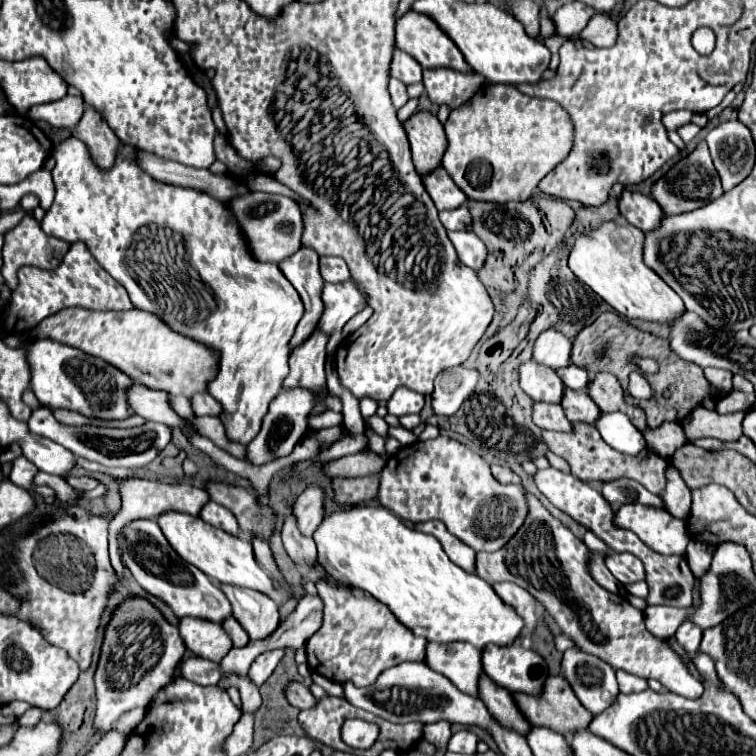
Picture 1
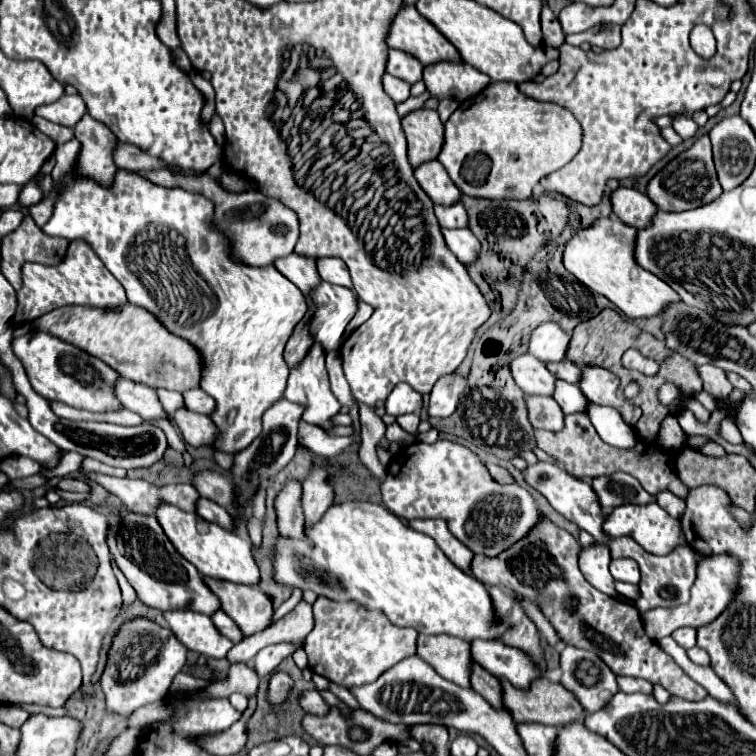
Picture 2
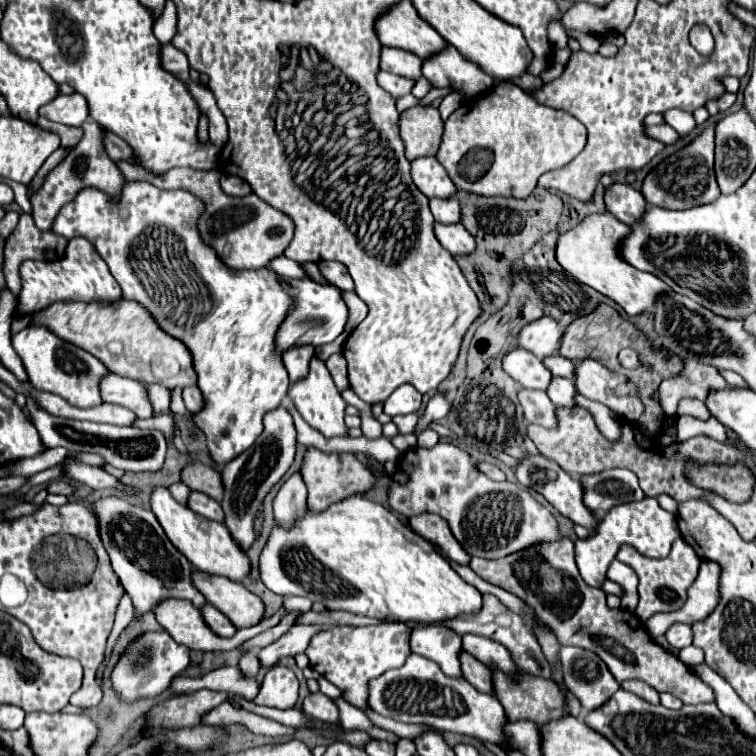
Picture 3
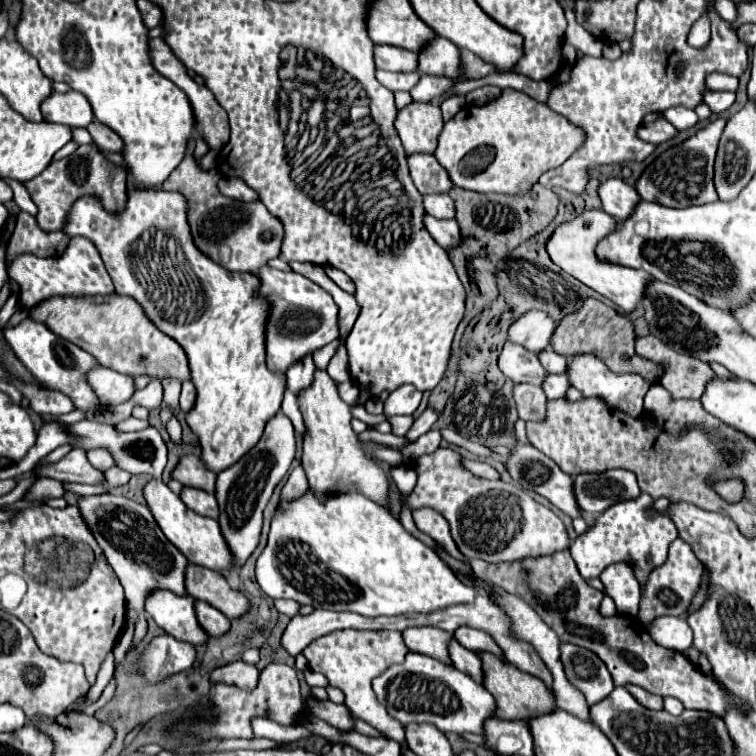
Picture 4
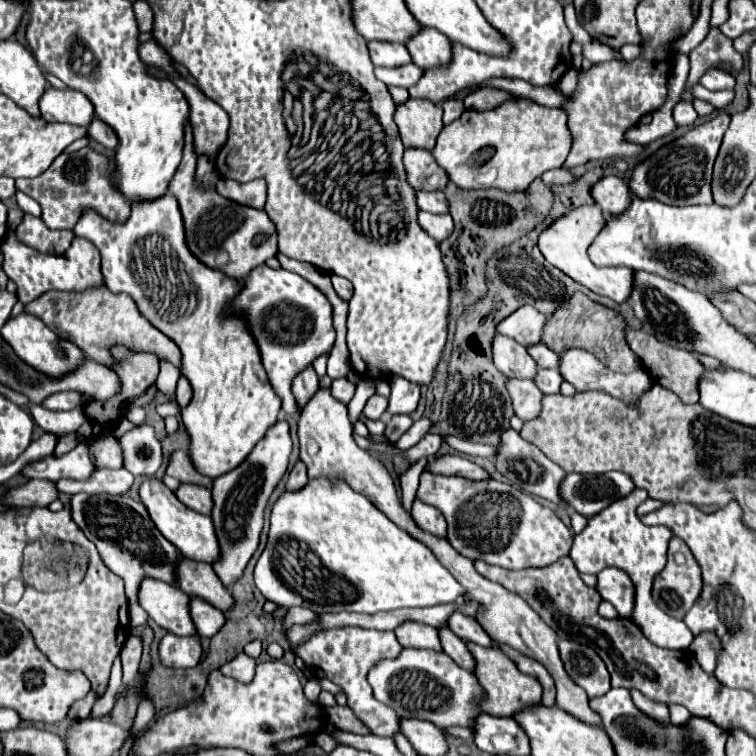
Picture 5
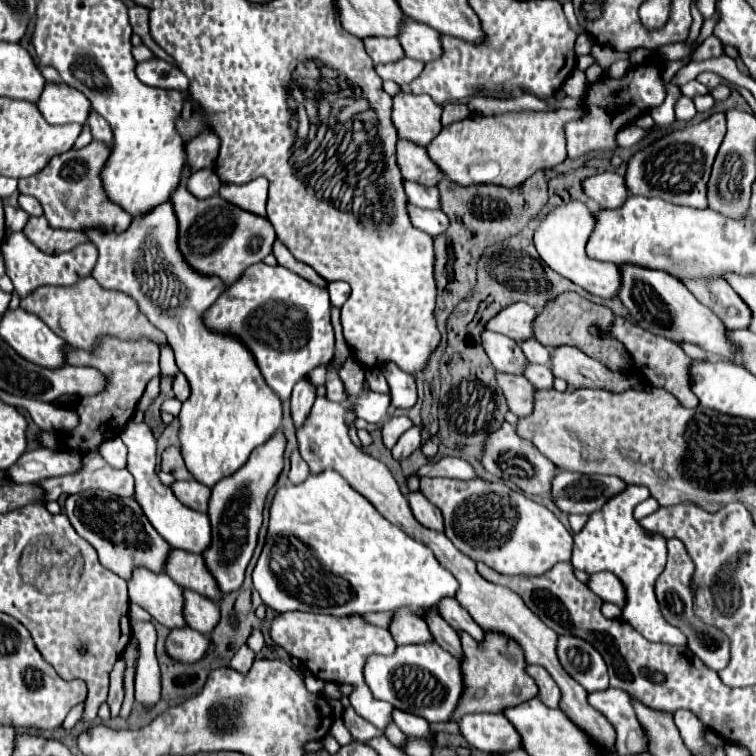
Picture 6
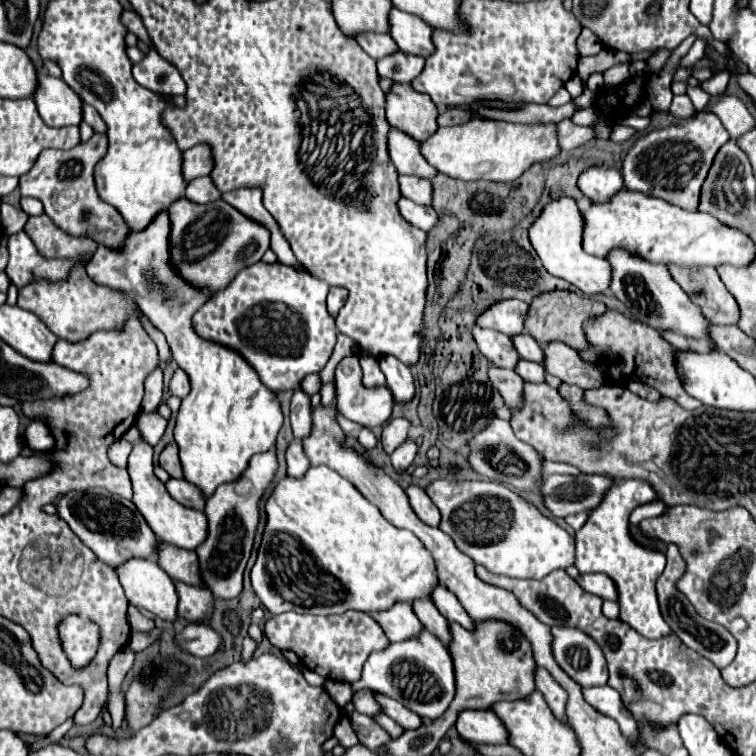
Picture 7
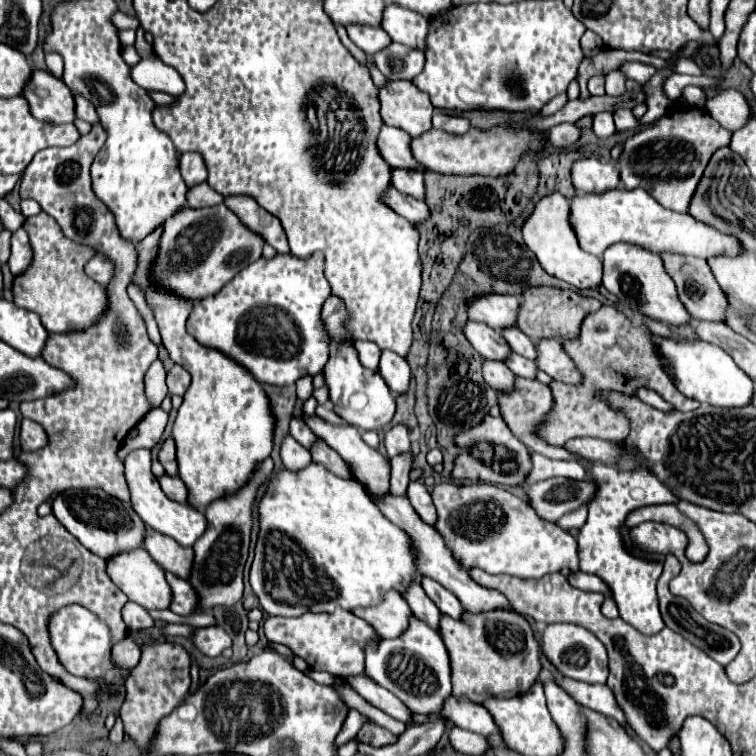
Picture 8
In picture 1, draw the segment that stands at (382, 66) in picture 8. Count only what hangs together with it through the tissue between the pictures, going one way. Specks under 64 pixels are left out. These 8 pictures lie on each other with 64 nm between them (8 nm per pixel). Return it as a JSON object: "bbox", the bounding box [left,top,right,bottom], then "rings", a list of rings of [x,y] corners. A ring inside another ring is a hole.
{"bbox":[388,78,408,108],"rings":[[[390,78],[390,82],[388,82],[388,92],[390,92],[390,96],[392,96],[392,104],[394,104],[396,108],[400,108],[400,106],[404,106],[404,104],[408,102],[406,84],[398,82],[396,78]]]}

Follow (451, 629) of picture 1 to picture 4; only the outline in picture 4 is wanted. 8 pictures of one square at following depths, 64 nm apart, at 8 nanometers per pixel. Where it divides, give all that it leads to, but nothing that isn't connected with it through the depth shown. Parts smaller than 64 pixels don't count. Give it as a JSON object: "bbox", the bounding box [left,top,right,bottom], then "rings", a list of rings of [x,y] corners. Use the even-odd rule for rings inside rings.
{"bbox":[256,490,476,616],"rings":[[[308,490],[304,496],[292,500],[292,502],[284,502],[276,508],[274,518],[272,518],[272,528],[270,528],[270,536],[268,536],[268,544],[264,548],[264,552],[258,556],[256,560],[256,582],[262,588],[262,592],[270,598],[286,598],[286,600],[294,600],[298,604],[308,604],[312,608],[324,608],[324,610],[350,610],[362,616],[392,616],[392,614],[406,614],[406,612],[432,612],[432,610],[440,610],[440,608],[448,608],[454,604],[464,604],[464,602],[472,602],[472,598],[476,598],[476,592],[470,586],[464,586],[456,574],[440,560],[440,556],[428,548],[424,542],[420,542],[418,538],[414,538],[410,532],[404,530],[404,526],[400,524],[398,518],[394,518],[386,508],[376,506],[372,500],[368,500],[366,496],[360,496],[356,492],[348,492],[348,494],[336,494],[326,498],[326,502],[320,504],[320,500],[312,494],[312,490]]]}

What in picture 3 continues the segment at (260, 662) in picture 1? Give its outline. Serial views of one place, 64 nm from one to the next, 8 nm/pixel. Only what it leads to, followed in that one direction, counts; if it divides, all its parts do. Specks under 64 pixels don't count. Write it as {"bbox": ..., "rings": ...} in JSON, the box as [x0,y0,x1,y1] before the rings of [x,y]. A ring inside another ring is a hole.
{"bbox":[260,610,384,668],"rings":[[[322,610],[322,612],[304,612],[296,618],[294,626],[280,636],[276,642],[260,650],[260,662],[270,668],[278,662],[282,656],[296,656],[306,650],[310,638],[318,632],[324,632],[332,626],[366,626],[366,624],[378,624],[384,620],[372,620],[366,616],[356,616],[352,612],[332,612],[332,610]]]}

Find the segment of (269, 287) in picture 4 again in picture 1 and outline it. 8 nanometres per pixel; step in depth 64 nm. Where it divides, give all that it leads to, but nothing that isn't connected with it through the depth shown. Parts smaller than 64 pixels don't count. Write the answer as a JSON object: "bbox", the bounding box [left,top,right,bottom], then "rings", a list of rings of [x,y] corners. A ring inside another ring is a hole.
{"bbox":[318,280,366,354],"rings":[[[348,280],[342,284],[325,283],[321,299],[324,302],[324,312],[320,316],[318,330],[328,336],[328,354],[334,354],[342,342],[344,324],[366,306],[366,298],[358,286]]]}

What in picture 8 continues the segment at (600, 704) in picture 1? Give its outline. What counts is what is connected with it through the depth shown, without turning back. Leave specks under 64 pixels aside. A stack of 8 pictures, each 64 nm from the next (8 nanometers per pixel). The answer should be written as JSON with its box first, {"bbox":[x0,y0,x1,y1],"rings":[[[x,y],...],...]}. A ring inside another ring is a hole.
{"bbox":[542,624,608,684],"rings":[[[548,624],[542,634],[542,654],[556,666],[562,676],[588,682],[606,684],[608,678],[608,658],[604,644],[586,628],[576,624]]]}

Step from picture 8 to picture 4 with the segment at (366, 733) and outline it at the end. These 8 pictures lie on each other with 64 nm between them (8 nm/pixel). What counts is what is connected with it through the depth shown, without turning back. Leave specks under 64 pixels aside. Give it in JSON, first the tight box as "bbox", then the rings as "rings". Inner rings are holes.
{"bbox":[306,700,354,732],"rings":[[[306,700],[306,710],[312,716],[316,716],[316,718],[328,722],[328,724],[332,724],[338,730],[346,730],[346,732],[354,730],[354,720],[350,716],[350,710],[344,704],[334,704],[330,700],[326,700],[326,702]]]}

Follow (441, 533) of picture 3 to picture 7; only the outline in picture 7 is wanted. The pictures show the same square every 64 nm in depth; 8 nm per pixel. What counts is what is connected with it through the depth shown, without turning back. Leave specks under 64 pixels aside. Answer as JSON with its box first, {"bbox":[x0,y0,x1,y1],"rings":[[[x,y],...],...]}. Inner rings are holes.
{"bbox":[406,484,440,526],"rings":[[[410,484],[406,488],[406,494],[410,498],[410,506],[412,510],[416,512],[416,516],[428,524],[428,526],[438,526],[440,524],[440,512],[438,508],[430,502],[430,496],[424,492],[424,488],[416,486],[416,484]]]}

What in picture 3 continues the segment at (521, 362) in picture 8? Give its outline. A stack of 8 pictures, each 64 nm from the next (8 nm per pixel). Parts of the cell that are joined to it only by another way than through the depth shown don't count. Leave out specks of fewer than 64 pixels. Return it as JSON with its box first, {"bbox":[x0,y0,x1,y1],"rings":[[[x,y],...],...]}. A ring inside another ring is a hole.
{"bbox":[546,378,576,406],"rings":[[[552,378],[546,394],[554,406],[574,406],[576,388],[574,382],[568,378]]]}

